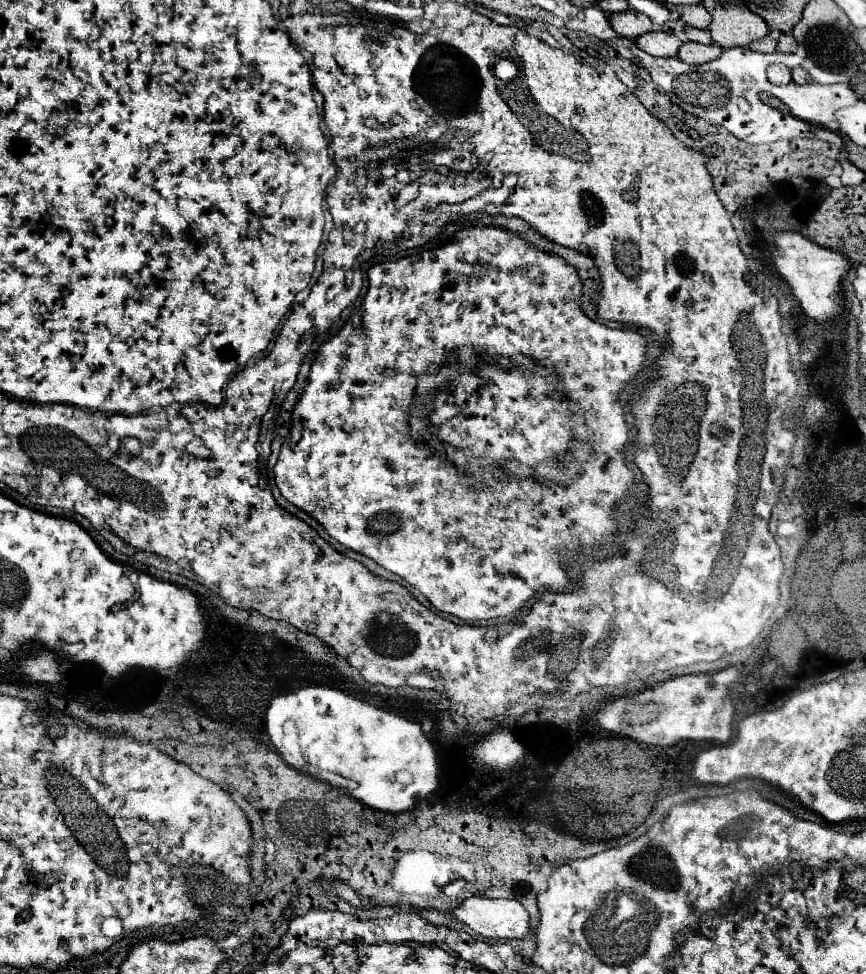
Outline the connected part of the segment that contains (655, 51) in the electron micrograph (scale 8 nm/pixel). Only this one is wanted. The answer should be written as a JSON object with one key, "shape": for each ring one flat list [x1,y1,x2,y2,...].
{"shape":[[652,31,648,35,640,35,636,39,636,45,656,57,676,57,678,49,682,47,682,41,674,33,666,31]]}

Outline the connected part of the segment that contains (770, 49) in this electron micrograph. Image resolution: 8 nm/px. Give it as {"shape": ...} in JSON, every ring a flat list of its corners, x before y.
{"shape":[[766,35,766,37,750,43,750,49,758,51,758,53,774,53,776,51,776,39,774,39,774,35]]}

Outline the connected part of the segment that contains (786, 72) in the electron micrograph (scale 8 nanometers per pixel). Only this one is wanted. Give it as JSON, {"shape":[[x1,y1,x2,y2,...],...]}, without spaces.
{"shape":[[770,65,770,67,768,67,768,81,770,81,772,85,790,83,790,81,792,81,790,69,788,69,786,65]]}

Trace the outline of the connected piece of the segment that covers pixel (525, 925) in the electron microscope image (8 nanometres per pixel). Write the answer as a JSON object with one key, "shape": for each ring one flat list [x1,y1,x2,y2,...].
{"shape":[[470,897,452,913,486,939,524,939,530,933,530,915,516,899]]}

